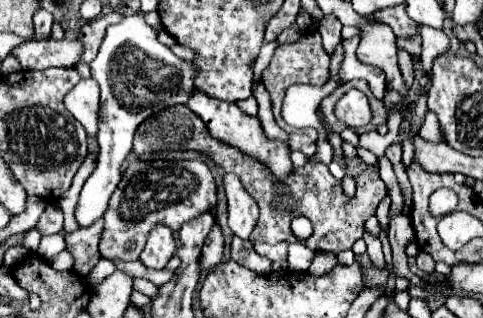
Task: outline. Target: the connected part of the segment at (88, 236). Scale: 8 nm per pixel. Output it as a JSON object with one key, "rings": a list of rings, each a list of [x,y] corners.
{"rings":[[[97,220],[91,228],[75,230],[73,234],[65,236],[67,250],[75,256],[75,272],[87,276],[91,268],[99,262],[99,240],[103,232],[103,220]]]}

